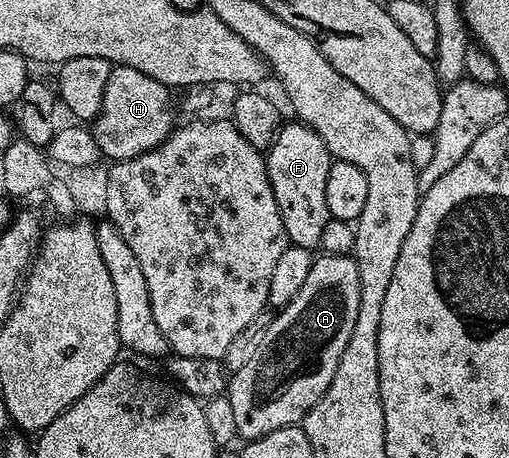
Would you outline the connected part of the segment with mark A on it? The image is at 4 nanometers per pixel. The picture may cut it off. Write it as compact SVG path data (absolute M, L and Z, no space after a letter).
M325 253L322 258L308 270L308 275L304 278L304 283L300 286L300 291L289 300L284 306L284 311L277 313L272 319L269 327L266 328L261 336L261 344L258 350L253 354L247 355L243 359L244 362L236 370L236 375L231 375L230 381L226 386L226 397L230 400L230 408L234 408L234 424L236 425L236 433L241 439L251 440L261 438L270 432L274 432L278 428L286 428L303 423L304 418L310 412L310 408L314 408L314 404L318 404L318 400L326 392L326 388L330 388L330 380L334 380L334 371L338 369L338 360L342 356L342 351L346 348L346 343L350 340L350 331L354 328L354 320L358 316L358 300L362 296L362 284L358 278L358 264L355 257L351 253L342 255L332 255Z

